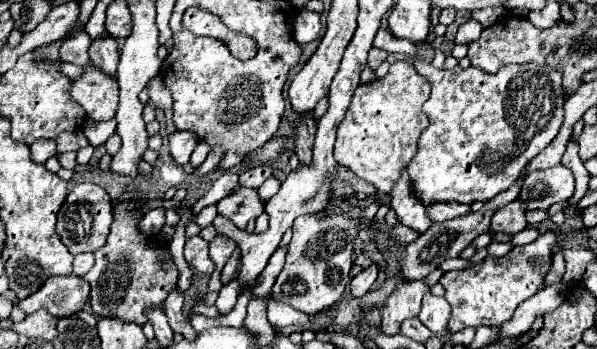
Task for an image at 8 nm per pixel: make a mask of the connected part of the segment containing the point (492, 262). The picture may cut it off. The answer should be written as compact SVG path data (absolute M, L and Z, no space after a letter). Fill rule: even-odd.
M552 231L542 233L534 243L514 247L506 257L488 255L482 263L476 263L464 271L446 273L440 283L446 289L444 299L452 307L452 315L448 321L448 331L456 333L464 327L490 325L500 327L500 323L508 321L516 307L532 297L544 285L544 275L552 265L552 247L556 245L556 235Z

